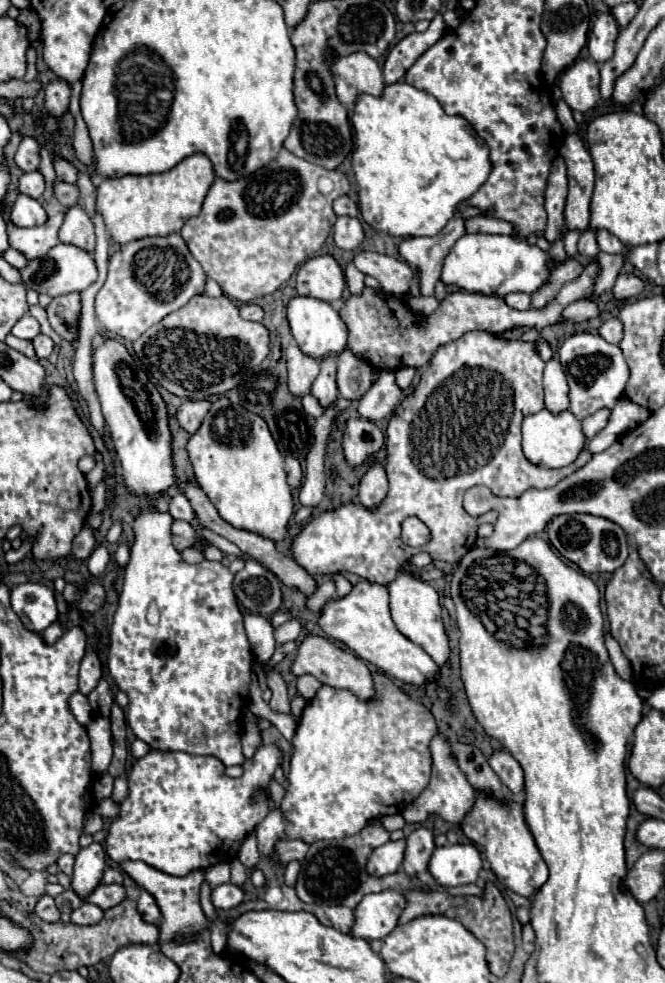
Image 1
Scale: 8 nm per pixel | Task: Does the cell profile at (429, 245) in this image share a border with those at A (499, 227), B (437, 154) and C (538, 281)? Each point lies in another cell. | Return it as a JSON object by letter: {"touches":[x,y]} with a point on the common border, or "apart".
{"A":{"touches":[471,219]},"B":{"touches":[437,232]},"C":{"touches":[448,253]}}

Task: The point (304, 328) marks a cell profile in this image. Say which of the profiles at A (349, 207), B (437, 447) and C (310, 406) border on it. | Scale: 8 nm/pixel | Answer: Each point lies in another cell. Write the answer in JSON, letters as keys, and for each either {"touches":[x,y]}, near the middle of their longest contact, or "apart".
{"A":"apart","B":"apart","C":"apart"}

